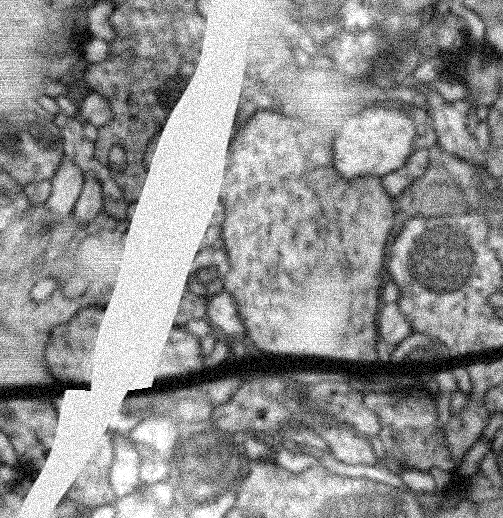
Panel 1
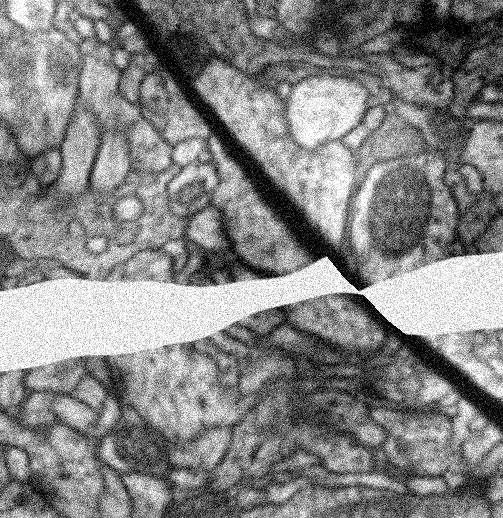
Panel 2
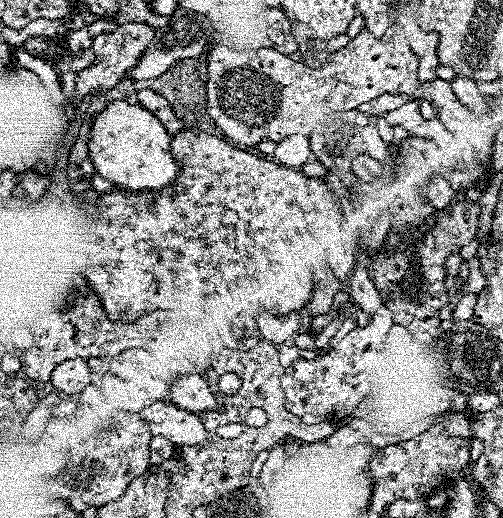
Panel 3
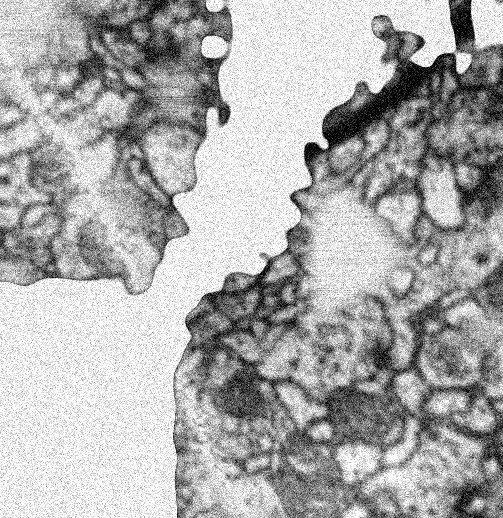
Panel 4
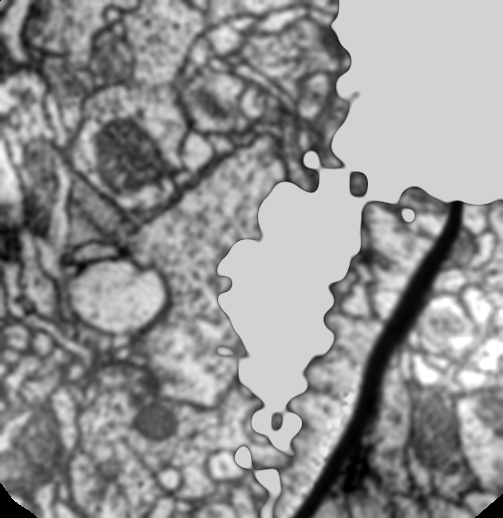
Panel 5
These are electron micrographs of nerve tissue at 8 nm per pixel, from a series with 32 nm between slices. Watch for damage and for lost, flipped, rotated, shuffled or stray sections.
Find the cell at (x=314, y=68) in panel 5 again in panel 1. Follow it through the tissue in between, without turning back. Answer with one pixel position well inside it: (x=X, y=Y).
(x=410, y=425)

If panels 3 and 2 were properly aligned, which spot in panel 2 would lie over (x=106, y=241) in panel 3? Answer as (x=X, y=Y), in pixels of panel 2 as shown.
(x=233, y=96)

